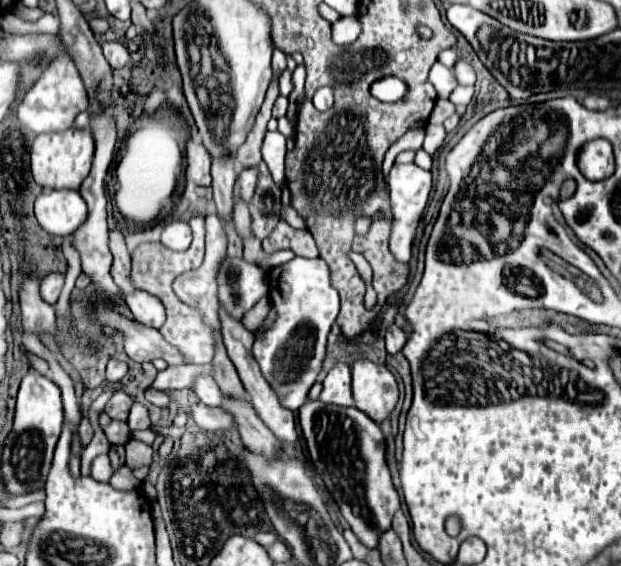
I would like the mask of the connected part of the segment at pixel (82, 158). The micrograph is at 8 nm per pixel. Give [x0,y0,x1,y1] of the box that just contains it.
[30,128,94,190]

